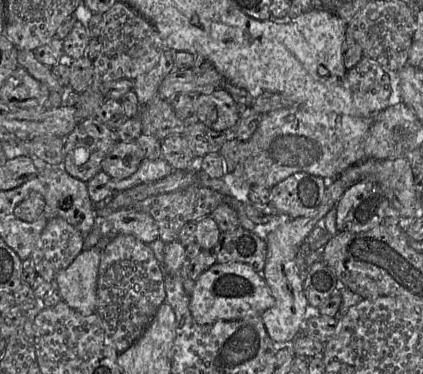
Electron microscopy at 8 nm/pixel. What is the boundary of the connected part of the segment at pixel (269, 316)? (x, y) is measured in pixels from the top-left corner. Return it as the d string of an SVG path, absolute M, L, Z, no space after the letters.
M318 211L307 217L291 218L266 237L267 256L263 277L275 299L272 307L261 314L262 321L274 344L291 344L301 334L304 320L311 307L304 291L304 285L298 273L297 252L309 233L318 222Z

